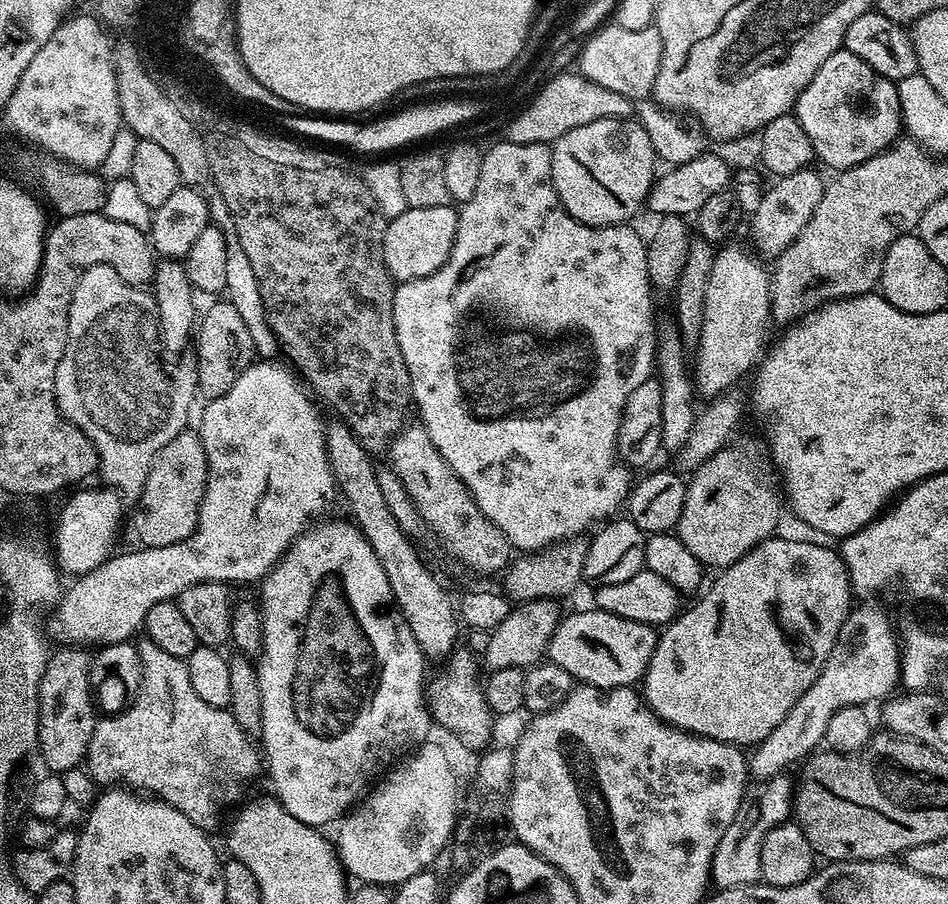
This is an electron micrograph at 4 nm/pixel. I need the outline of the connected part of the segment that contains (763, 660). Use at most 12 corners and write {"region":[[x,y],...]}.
{"region":[[776,534],[659,633],[642,695],[755,746],[854,608],[835,547]]}

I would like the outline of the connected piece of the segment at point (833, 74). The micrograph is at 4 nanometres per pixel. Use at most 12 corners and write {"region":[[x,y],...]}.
{"region":[[830,54],[794,115],[831,170],[902,136],[899,90]]}

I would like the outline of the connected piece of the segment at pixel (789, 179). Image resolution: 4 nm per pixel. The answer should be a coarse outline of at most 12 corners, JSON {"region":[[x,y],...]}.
{"region":[[809,166],[776,185],[752,216],[755,251],[781,256],[826,187]]}

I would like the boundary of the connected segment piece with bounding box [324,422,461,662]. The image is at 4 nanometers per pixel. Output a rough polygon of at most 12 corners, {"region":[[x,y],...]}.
{"region":[[343,422],[324,441],[425,661],[457,647],[458,608],[390,514],[373,457]]}

